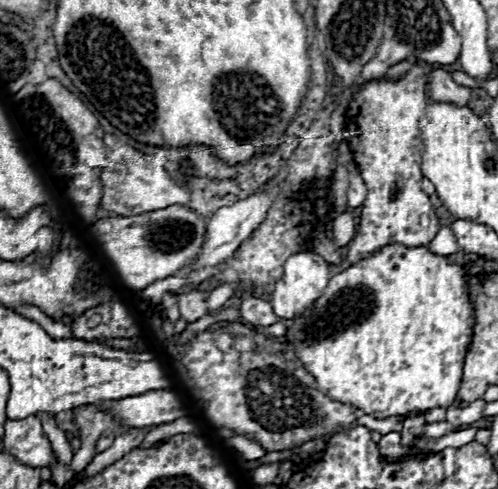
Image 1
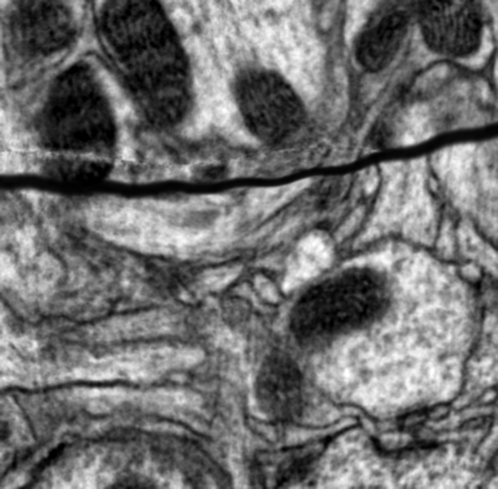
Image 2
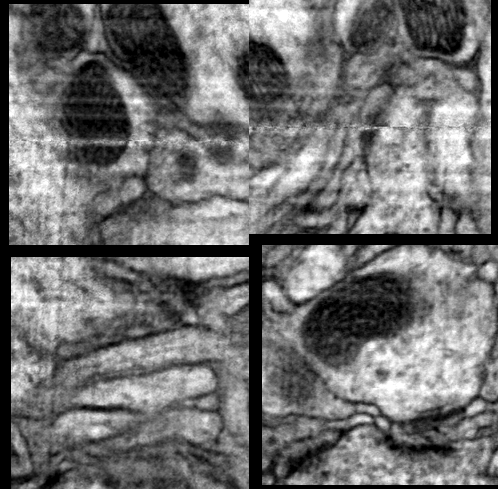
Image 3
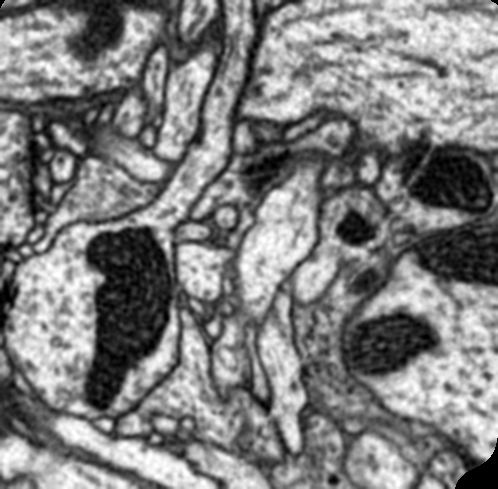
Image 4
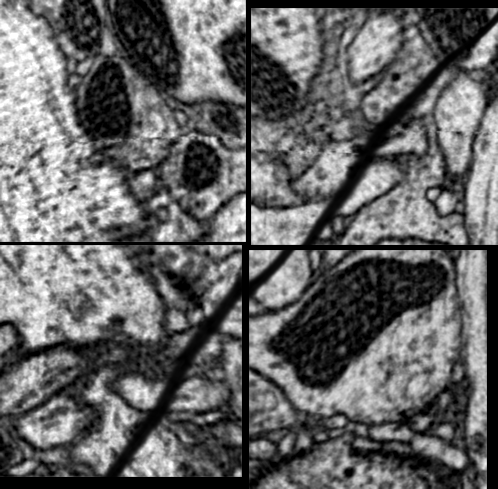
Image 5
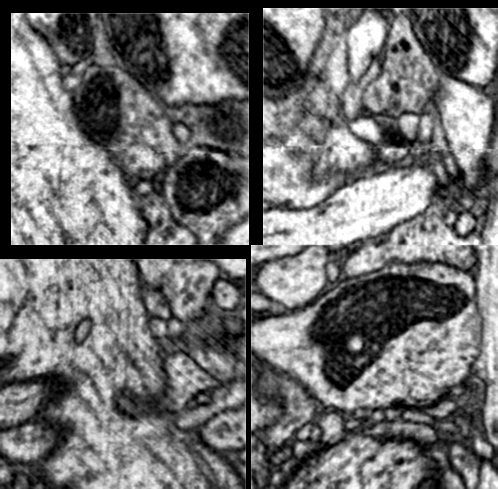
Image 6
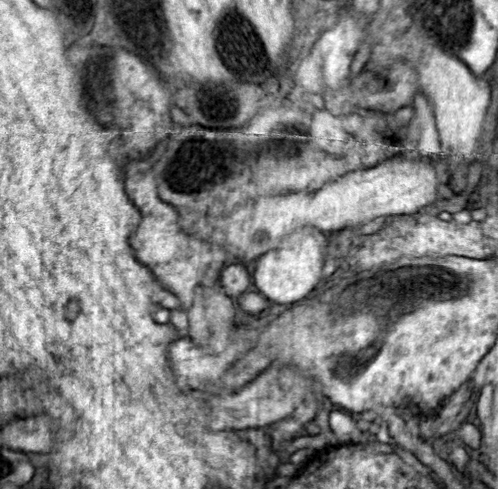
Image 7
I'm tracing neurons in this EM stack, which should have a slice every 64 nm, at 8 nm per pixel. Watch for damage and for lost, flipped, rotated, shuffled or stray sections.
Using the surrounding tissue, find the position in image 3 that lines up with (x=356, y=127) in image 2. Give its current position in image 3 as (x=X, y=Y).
(x=344, y=106)

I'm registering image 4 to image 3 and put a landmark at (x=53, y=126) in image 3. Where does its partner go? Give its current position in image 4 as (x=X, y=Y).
(x=462, y=132)

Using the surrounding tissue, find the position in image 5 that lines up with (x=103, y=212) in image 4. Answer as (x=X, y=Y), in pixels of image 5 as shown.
(x=271, y=388)

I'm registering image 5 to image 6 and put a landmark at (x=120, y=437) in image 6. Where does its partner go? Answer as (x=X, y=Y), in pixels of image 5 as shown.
(x=127, y=425)

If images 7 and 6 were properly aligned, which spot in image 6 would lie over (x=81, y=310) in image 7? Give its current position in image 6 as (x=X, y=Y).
(x=91, y=330)

